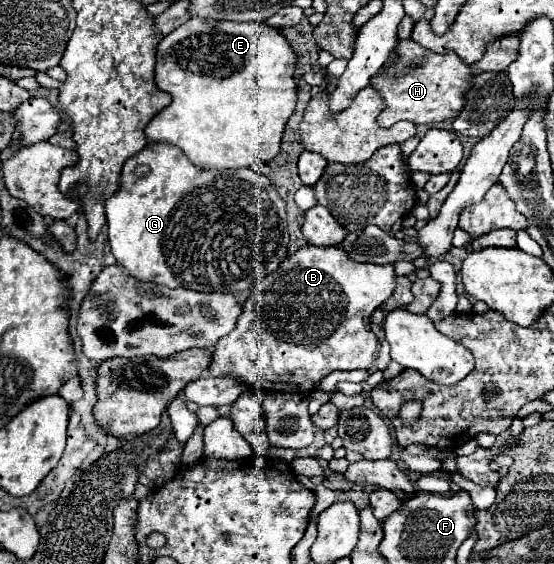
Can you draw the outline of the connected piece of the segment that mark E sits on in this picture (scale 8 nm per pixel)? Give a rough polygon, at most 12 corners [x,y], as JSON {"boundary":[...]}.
{"boundary":[[265,22],[157,46],[147,126],[199,168],[279,154],[297,54]]}

